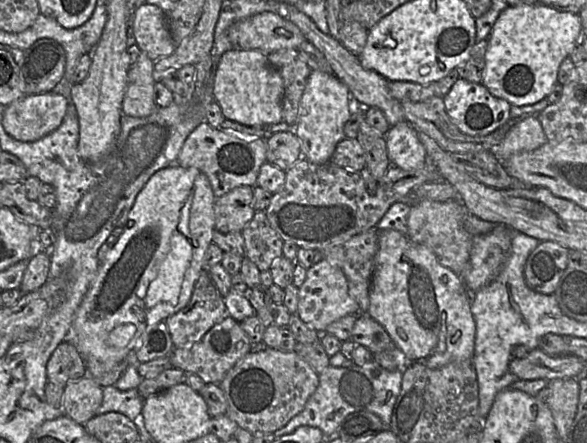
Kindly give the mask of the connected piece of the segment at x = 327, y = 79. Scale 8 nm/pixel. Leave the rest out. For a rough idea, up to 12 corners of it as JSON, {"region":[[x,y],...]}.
{"region":[[311,71],[294,128],[302,158],[330,162],[352,114],[348,87]]}

